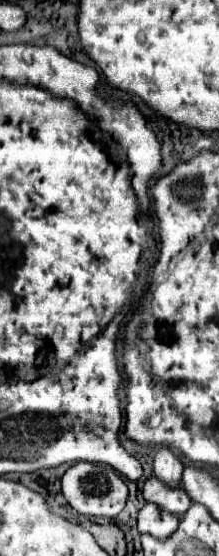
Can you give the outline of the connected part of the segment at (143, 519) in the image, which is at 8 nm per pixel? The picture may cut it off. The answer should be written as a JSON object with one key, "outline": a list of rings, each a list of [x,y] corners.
{"outline":[[[145,504],[139,510],[137,516],[137,524],[139,524],[139,532],[141,534],[151,534],[159,540],[165,540],[167,536],[171,536],[177,530],[177,516],[171,516],[171,512],[163,512],[157,504]]]}

